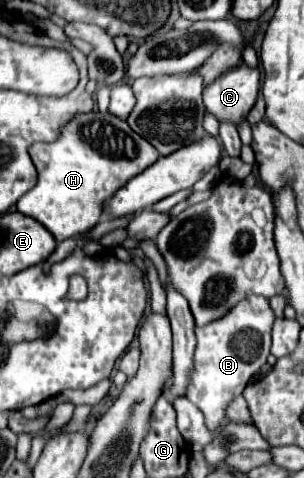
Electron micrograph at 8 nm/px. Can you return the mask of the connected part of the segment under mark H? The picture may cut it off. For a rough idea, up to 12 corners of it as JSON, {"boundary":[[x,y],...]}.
{"boundary":[[109,112],[33,144],[17,210],[57,242],[159,154]]}

